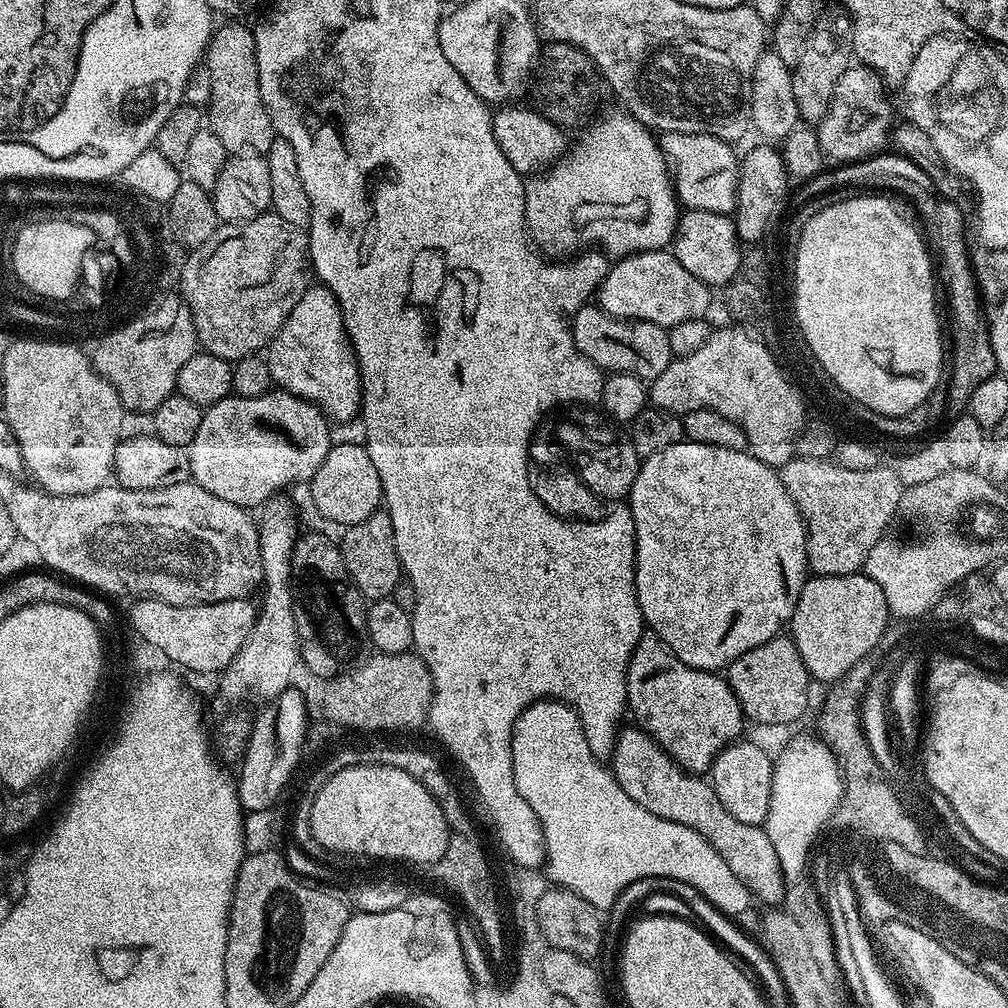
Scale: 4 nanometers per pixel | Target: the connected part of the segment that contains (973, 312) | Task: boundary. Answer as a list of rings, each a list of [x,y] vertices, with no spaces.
[[[940,224],[940,228],[936,228],[936,232],[940,232],[940,236],[936,236],[936,244],[940,244],[940,252],[944,252],[944,262],[938,268],[948,268],[948,279],[946,280],[952,280],[952,289],[946,292],[946,299],[948,299],[948,308],[952,311],[950,372],[956,375],[956,380],[951,382],[952,393],[948,395],[949,410],[953,414],[964,414],[968,412],[968,403],[974,394],[974,390],[978,390],[978,386],[982,386],[982,382],[986,382],[986,378],[997,375],[998,371],[994,350],[991,346],[990,320],[986,314],[984,317],[984,312],[980,309],[982,297],[980,289],[976,286],[977,275],[972,267],[972,256],[970,251],[968,252],[968,240],[964,237],[964,234],[966,234],[966,224]]]

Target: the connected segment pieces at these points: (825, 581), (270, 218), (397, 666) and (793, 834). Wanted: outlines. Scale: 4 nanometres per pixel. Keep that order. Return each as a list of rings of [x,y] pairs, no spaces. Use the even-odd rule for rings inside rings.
[[[863,571],[837,576],[812,574],[805,579],[798,594],[790,621],[790,635],[809,677],[813,681],[835,682],[856,662],[879,649],[883,632],[889,623],[886,594],[882,594],[882,586],[864,575]]]
[[[269,210],[264,212],[258,218],[254,218],[253,220],[244,220],[240,224],[229,224],[227,222],[221,223],[214,230],[214,234],[210,234],[210,238],[206,238],[206,242],[202,242],[202,246],[199,247],[199,252],[196,252],[195,256],[192,256],[191,263],[187,265],[187,271],[184,272],[184,289],[187,289],[188,300],[191,300],[193,312],[196,314],[196,324],[199,327],[196,329],[196,343],[199,345],[203,351],[209,352],[210,354],[214,354],[218,358],[222,358],[223,360],[227,360],[229,362],[235,362],[237,360],[241,360],[242,358],[246,358],[247,356],[254,356],[260,353],[263,353],[265,349],[267,349],[268,345],[272,343],[272,339],[278,334],[278,330],[282,325],[286,322],[286,318],[290,314],[290,310],[294,310],[294,306],[298,302],[298,298],[302,298],[302,294],[306,291],[310,286],[310,257],[308,254],[308,238],[307,235],[299,228],[292,228],[286,222],[282,222],[282,218],[278,218],[275,212]]]
[[[415,651],[402,654],[369,655],[365,664],[351,668],[340,676],[333,676],[327,681],[328,689],[324,692],[323,715],[341,729],[357,728],[360,732],[404,732],[407,728],[416,728],[427,721],[432,705],[432,675],[426,662]]]
[[[819,735],[796,736],[781,750],[780,757],[775,757],[772,766],[772,801],[762,827],[770,842],[774,842],[784,875],[803,873],[809,867],[808,851],[812,852],[817,843],[821,821],[828,816],[828,812],[832,812],[836,796],[843,794],[844,779],[839,762]]]

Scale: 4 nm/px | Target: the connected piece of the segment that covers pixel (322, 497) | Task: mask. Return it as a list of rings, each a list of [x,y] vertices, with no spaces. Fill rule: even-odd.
[[[333,443],[326,454],[326,462],[318,466],[314,478],[310,482],[312,488],[312,504],[316,512],[324,520],[332,524],[347,526],[366,522],[366,518],[381,511],[384,491],[378,478],[378,470],[374,462],[370,462],[370,454],[363,443],[340,444]]]

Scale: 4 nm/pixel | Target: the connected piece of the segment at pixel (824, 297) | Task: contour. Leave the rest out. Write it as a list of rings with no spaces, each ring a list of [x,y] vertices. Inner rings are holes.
[[[836,200],[833,204],[825,206],[821,212],[816,212],[804,224],[804,229],[798,232],[798,239],[796,242],[794,271],[796,270],[796,312],[794,308],[794,319],[798,325],[798,331],[803,336],[804,341],[808,344],[808,352],[814,357],[815,363],[819,364],[824,372],[833,379],[837,386],[841,387],[848,395],[852,395],[854,399],[862,404],[862,406],[869,407],[870,410],[876,411],[880,415],[886,416],[904,416],[908,412],[913,411],[918,405],[923,403],[932,391],[930,390],[931,380],[936,380],[942,374],[943,366],[946,364],[946,344],[940,341],[940,316],[936,313],[936,284],[938,288],[938,280],[934,275],[934,261],[930,255],[929,247],[922,235],[921,229],[915,224],[908,224],[908,220],[904,216],[900,216],[900,212],[896,208],[892,208],[892,204],[888,200]]]

